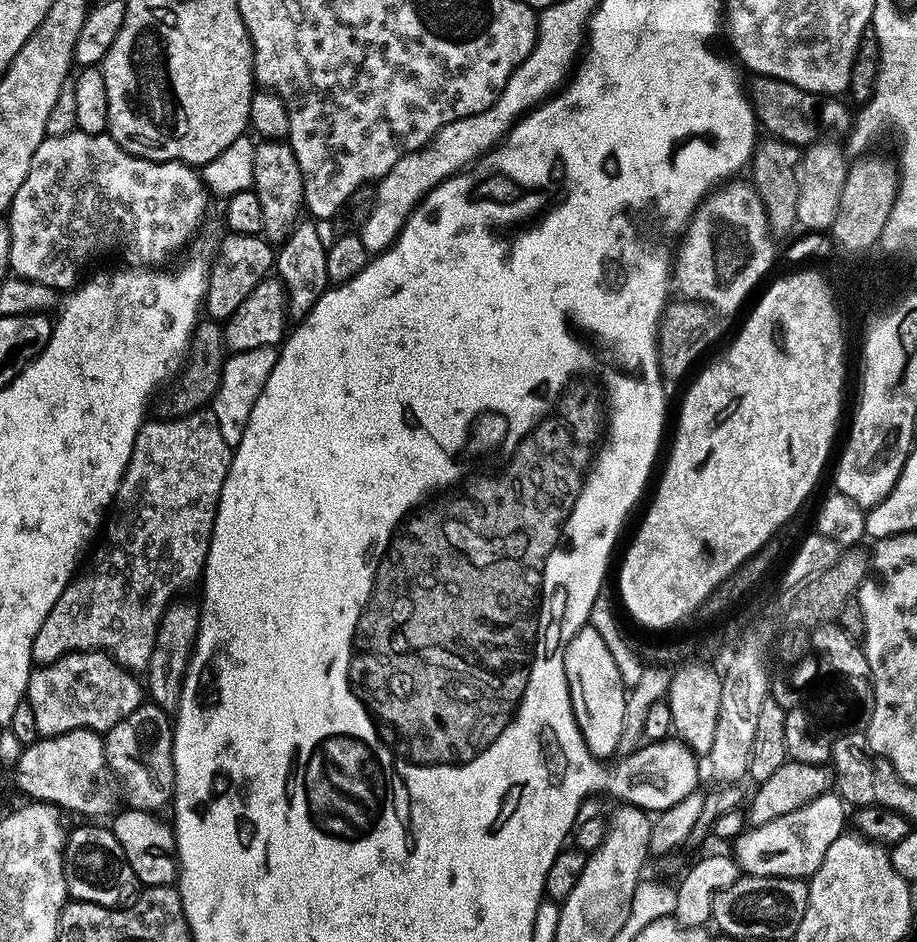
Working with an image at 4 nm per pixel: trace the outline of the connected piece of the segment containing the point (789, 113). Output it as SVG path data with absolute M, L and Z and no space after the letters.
M757 75L754 81L756 85L750 88L750 99L756 109L759 127L763 131L765 128L769 137L784 140L788 144L807 146L821 139L820 127L833 128L834 131L844 134L852 126L853 109L848 109L840 98L821 99L819 95L776 77Z

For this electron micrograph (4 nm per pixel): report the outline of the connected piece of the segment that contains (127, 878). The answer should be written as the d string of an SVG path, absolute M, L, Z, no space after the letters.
M80 822L76 829L69 831L64 838L64 877L68 894L72 900L81 900L97 904L103 908L125 907L137 895L138 881L134 870L130 870L130 862L126 862L126 854L122 854L122 846L118 846L118 838L114 838L111 827L104 828L100 822Z

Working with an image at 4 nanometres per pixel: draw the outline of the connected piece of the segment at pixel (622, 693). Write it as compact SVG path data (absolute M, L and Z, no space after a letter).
M585 626L574 634L574 638L570 638L564 651L564 669L576 725L590 754L597 758L615 757L622 738L627 695L618 666L614 666L614 658L606 642L602 642L602 634L598 634L598 630Z

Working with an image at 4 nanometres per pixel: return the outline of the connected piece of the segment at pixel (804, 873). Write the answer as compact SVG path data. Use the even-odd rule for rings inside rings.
M835 791L822 793L814 802L806 802L782 818L774 818L765 824L749 827L740 833L734 841L734 859L740 866L741 873L750 876L781 876L804 880L810 878L822 866L826 850L838 837L845 835L844 810L846 804Z

